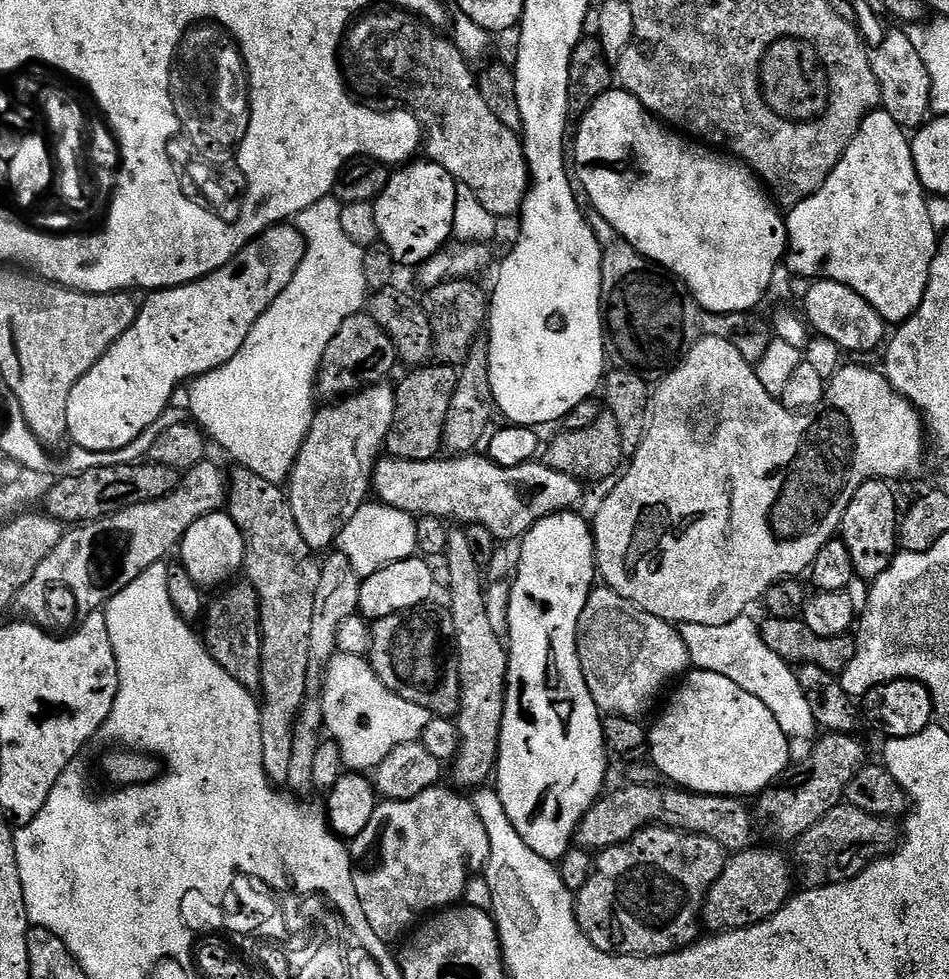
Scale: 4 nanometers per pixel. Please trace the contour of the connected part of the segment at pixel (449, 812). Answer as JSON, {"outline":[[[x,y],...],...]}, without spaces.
{"outline":[[[437,786],[422,790],[418,798],[380,802],[366,828],[351,841],[350,851],[354,890],[358,890],[362,914],[366,914],[368,928],[374,930],[377,940],[387,942],[403,937],[421,918],[463,901],[468,881],[488,867],[490,836],[467,795],[448,786]]]}

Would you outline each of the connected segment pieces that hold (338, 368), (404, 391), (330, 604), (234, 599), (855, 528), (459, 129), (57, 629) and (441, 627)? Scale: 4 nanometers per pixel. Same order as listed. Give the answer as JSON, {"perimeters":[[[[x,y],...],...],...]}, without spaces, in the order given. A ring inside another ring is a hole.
{"perimeters":[[[[357,314],[342,322],[342,330],[334,334],[330,346],[320,363],[318,388],[331,398],[343,398],[353,392],[361,392],[371,384],[378,384],[389,379],[392,367],[397,367],[398,357],[395,344],[386,330],[373,323],[367,314]]],[[[436,362],[407,374],[409,376],[401,384],[395,385],[396,413],[386,448],[399,460],[434,460],[442,452],[444,427],[450,410],[450,398],[454,398],[458,372],[455,367]]],[[[333,554],[320,566],[318,590],[314,594],[314,618],[310,618],[310,658],[308,659],[309,681],[321,679],[325,668],[332,663],[332,657],[337,655],[339,627],[351,616],[360,611],[360,585],[362,577],[350,566],[348,556]]],[[[247,582],[233,583],[225,587],[220,594],[221,596],[213,604],[211,601],[207,605],[202,616],[204,647],[208,649],[214,662],[218,662],[218,666],[222,666],[222,670],[226,670],[230,678],[234,678],[234,682],[238,682],[243,688],[249,690],[259,689],[262,682],[262,670],[260,669],[260,599],[258,594],[254,586]]],[[[867,480],[854,490],[854,498],[850,498],[850,506],[846,506],[846,514],[840,523],[839,539],[843,540],[846,550],[850,550],[850,558],[854,562],[854,570],[862,581],[876,580],[898,555],[898,525],[901,513],[896,512],[896,496],[892,493],[893,485],[886,480]]],[[[448,39],[445,44],[436,44],[435,55],[445,69],[445,80],[453,91],[451,94],[456,104],[449,107],[440,130],[431,135],[430,141],[423,141],[423,151],[427,159],[448,171],[457,184],[470,186],[474,198],[478,198],[478,202],[482,202],[492,216],[515,217],[524,207],[530,183],[528,159],[521,137],[502,126],[494,110],[486,106],[477,73],[472,73],[473,65],[465,60],[459,43]]],[[[205,458],[201,464],[187,469],[183,473],[178,487],[166,498],[158,498],[154,502],[142,502],[138,506],[124,508],[121,512],[115,512],[113,516],[107,516],[101,520],[93,520],[91,524],[72,526],[64,533],[64,537],[58,542],[50,554],[46,554],[42,566],[34,570],[34,578],[18,590],[15,611],[20,611],[25,621],[36,624],[49,634],[68,634],[79,625],[85,616],[91,612],[99,612],[107,605],[138,574],[150,570],[150,566],[161,563],[168,551],[175,549],[180,540],[198,522],[198,518],[206,518],[206,514],[214,514],[221,511],[228,502],[228,480],[226,472],[223,472],[212,458]]],[[[421,606],[412,608],[408,612],[399,612],[375,621],[372,629],[372,650],[370,663],[372,669],[378,674],[381,682],[391,692],[398,694],[398,698],[406,698],[406,702],[414,702],[414,706],[426,706],[433,717],[455,717],[460,709],[460,675],[456,661],[456,627],[451,615],[440,608]]]]}

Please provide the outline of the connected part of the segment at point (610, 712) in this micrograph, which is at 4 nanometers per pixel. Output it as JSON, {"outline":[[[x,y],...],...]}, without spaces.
{"outline":[[[607,586],[593,587],[588,595],[586,610],[578,622],[578,658],[582,662],[582,674],[590,694],[608,716],[624,716],[627,720],[640,720],[656,704],[660,691],[667,686],[668,680],[679,681],[689,671],[692,659],[686,650],[679,627],[642,610],[634,602],[622,598],[613,588]]]}

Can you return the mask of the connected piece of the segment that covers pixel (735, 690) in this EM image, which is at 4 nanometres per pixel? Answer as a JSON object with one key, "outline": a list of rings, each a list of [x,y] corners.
{"outline":[[[699,670],[689,671],[680,686],[648,733],[651,763],[665,781],[707,796],[756,798],[789,771],[788,759],[792,756],[793,745],[782,726],[778,726],[778,718],[774,718],[774,714],[754,698],[754,694],[746,694],[742,686],[730,682],[730,678],[722,678],[722,674]]]}

